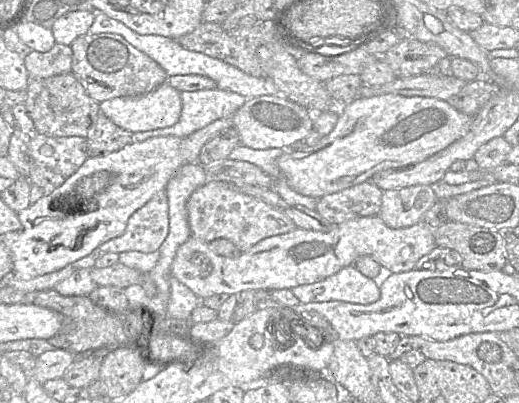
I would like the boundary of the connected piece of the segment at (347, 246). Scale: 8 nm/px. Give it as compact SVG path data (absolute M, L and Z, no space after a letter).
M376 215L332 225L325 232L295 228L288 233L261 240L237 258L220 256L210 248L209 243L190 236L177 250L171 275L203 300L219 294L293 289L316 283L354 264L360 256L372 257L393 274L407 272L415 269L418 261L435 247L434 230L424 222L391 229Z

